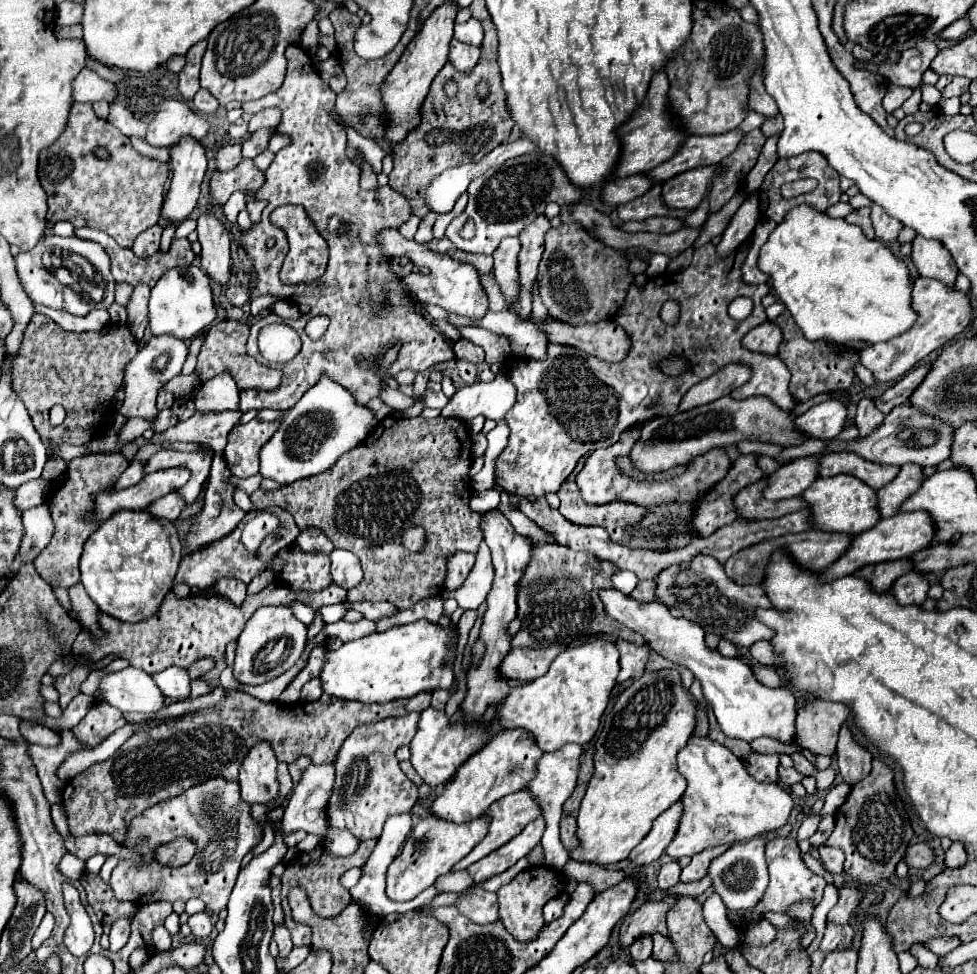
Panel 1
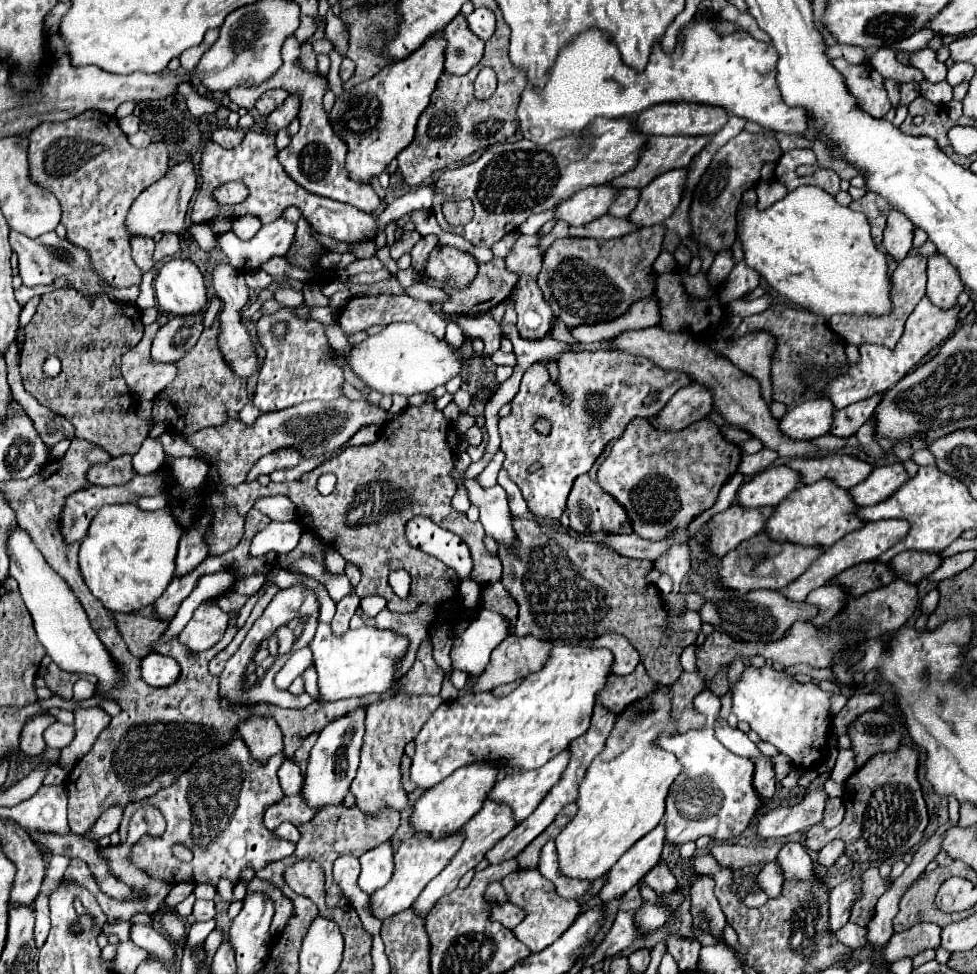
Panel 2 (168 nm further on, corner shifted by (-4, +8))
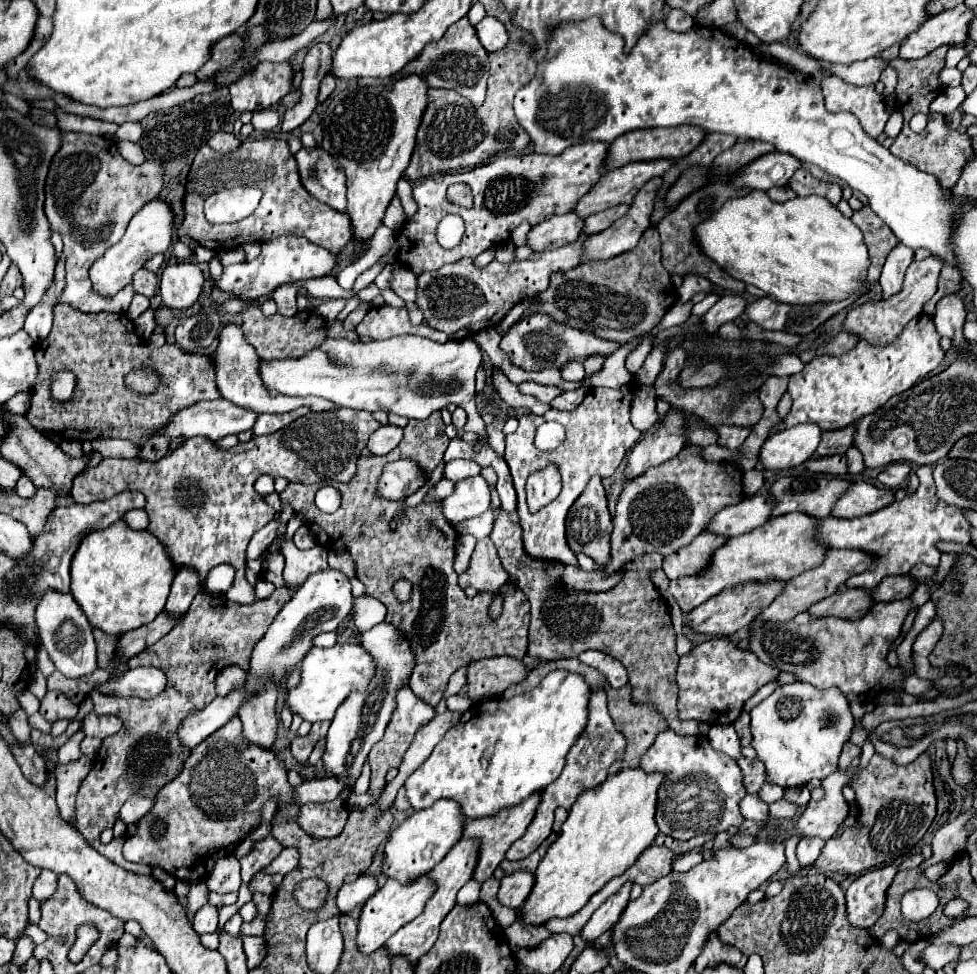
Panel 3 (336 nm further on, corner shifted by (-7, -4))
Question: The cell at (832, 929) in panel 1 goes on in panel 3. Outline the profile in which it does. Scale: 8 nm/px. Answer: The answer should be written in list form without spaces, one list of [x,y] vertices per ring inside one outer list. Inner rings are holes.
[[[897,867],[869,869],[849,885],[847,889],[849,923],[861,929],[869,929],[877,923],[885,909],[887,889],[897,871],[899,871]]]

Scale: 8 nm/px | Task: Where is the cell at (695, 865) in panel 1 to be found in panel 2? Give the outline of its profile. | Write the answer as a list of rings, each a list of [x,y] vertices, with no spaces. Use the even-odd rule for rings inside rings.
[[[698,875],[696,881],[690,887],[690,899],[692,899],[694,927],[698,927],[698,911],[704,911],[706,919],[710,921],[714,937],[722,937],[726,917],[724,917],[724,913],[720,909],[720,903],[718,903],[716,895],[714,895],[714,877]]]

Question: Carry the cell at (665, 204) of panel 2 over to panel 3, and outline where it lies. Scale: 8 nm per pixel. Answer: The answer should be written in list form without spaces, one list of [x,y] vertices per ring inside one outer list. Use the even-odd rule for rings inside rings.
[[[659,177],[649,179],[649,181],[647,181],[639,191],[637,191],[637,195],[635,195],[635,199],[633,199],[633,203],[631,203],[629,211],[627,211],[621,219],[617,219],[617,221],[613,223],[613,227],[607,227],[605,231],[601,231],[601,233],[595,233],[595,235],[589,235],[589,237],[587,237],[587,239],[585,239],[585,243],[583,243],[581,263],[589,263],[589,261],[607,261],[607,259],[613,259],[613,257],[617,257],[617,255],[621,255],[621,253],[625,253],[625,251],[633,249],[633,247],[639,243],[639,239],[641,239],[643,231],[645,231],[647,227],[651,227],[649,215],[651,215],[653,199],[655,199],[655,193],[657,193],[659,185],[661,185],[661,179],[659,179]]]

